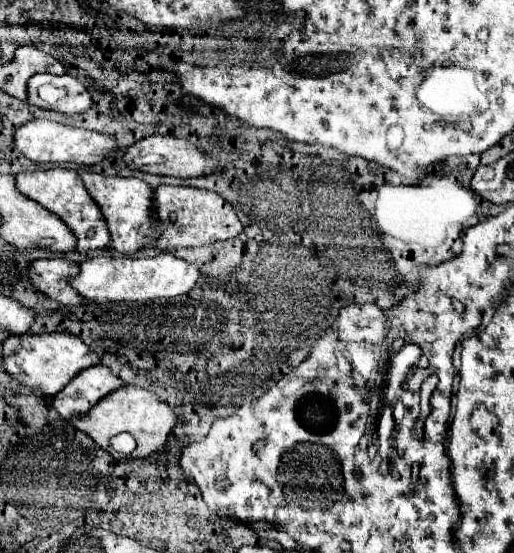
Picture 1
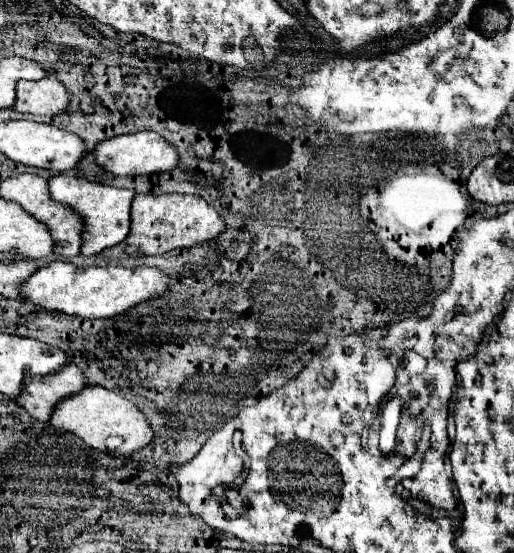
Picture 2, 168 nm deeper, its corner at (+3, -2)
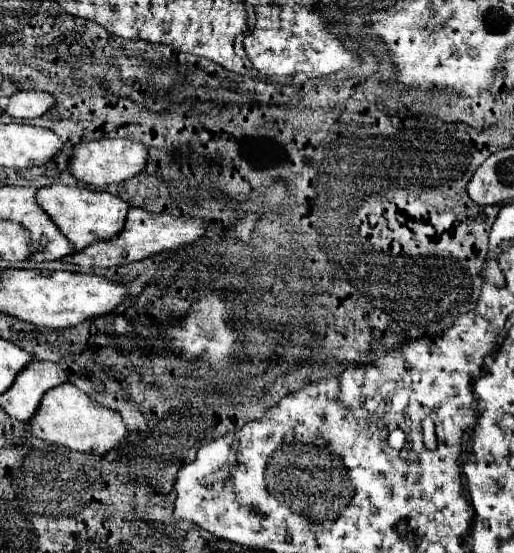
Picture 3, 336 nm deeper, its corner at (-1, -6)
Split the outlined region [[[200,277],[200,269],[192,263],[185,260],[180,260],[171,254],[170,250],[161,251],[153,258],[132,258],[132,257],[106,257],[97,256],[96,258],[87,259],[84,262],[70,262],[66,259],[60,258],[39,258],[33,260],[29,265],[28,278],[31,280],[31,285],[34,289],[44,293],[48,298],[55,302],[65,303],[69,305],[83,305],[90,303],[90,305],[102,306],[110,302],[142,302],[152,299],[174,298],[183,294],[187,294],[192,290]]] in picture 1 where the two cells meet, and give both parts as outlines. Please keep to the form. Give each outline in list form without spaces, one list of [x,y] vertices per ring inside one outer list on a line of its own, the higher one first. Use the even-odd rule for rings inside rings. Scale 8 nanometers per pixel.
[[[170,250],[161,251],[157,256],[153,258],[132,258],[132,257],[106,257],[97,256],[96,258],[87,259],[84,262],[78,264],[79,271],[76,275],[73,275],[69,279],[70,286],[74,287],[75,293],[79,294],[79,297],[84,299],[84,304],[90,303],[90,305],[102,306],[102,304],[108,304],[110,302],[142,302],[152,299],[161,298],[174,298],[183,294],[187,294],[189,290],[192,290],[200,277],[200,269],[192,263],[188,263],[185,260],[180,260],[171,254]]]
[[[39,258],[29,265],[28,278],[34,289],[55,302],[83,305],[84,299],[75,293],[69,279],[79,271],[77,262],[60,258]]]

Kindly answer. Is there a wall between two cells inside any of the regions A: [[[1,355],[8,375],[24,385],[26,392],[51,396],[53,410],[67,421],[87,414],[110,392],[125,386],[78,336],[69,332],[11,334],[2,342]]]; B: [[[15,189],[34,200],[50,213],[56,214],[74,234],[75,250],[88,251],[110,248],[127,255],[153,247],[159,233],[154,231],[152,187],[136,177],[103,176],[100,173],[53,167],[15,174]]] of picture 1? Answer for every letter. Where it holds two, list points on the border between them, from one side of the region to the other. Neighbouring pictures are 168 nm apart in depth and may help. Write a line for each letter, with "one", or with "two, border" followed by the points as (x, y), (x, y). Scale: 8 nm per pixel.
A: two, border (99, 363), (82, 369), (51, 396)
B: two, border (77, 171), (78, 179), (105, 220), (109, 232), (109, 247)

